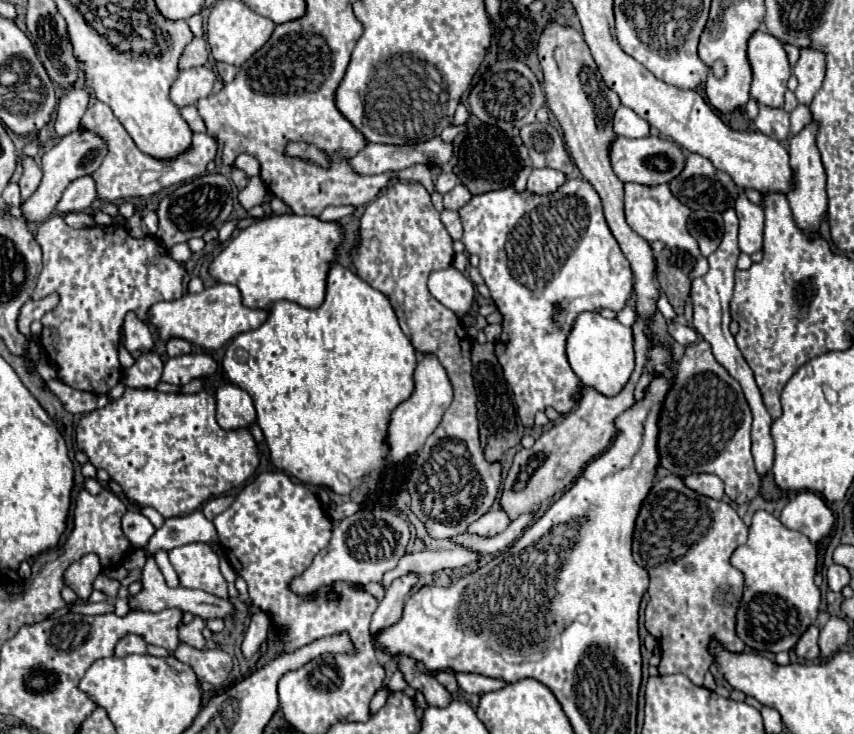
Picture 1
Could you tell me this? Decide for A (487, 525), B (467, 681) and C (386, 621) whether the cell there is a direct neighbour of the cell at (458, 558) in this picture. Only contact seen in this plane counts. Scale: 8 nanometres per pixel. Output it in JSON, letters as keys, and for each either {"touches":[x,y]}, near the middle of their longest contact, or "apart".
{"A":"apart","B":"apart","C":{"touches":[404,575]}}

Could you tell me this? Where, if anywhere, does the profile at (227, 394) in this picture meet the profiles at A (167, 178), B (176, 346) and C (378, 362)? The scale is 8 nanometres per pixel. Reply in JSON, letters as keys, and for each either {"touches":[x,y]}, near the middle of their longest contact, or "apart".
{"A":"apart","B":"apart","C":{"touches":[248,394]}}

